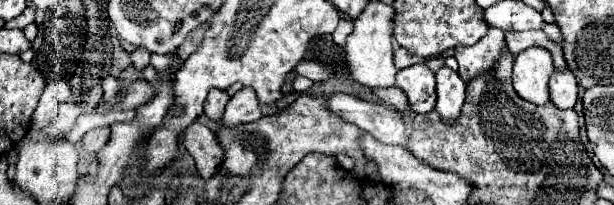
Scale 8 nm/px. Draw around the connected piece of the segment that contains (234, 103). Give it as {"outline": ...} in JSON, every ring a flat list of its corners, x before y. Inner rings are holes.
{"outline":[[251,88,239,90,227,102,227,108,225,108,225,114,223,114,225,126,229,126,229,128,235,128,235,126,247,124,247,122,255,122,259,118,261,118,261,108,259,108,257,96]]}

